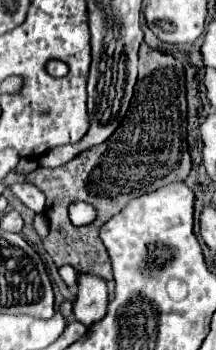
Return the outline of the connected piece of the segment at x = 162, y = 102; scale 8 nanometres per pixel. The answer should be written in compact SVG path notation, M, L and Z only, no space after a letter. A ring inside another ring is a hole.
M140 45L140 73L134 87L130 109L108 141L78 153L60 169L32 171L26 181L38 185L46 195L46 217L50 233L44 239L44 249L58 267L72 265L78 273L112 279L110 257L100 241L100 227L120 213L126 203L144 193L152 193L164 185L184 181L190 173L190 155L186 143L186 75L182 63L168 53ZM86 201L96 207L98 217L88 227L74 227L68 219L68 205Z

